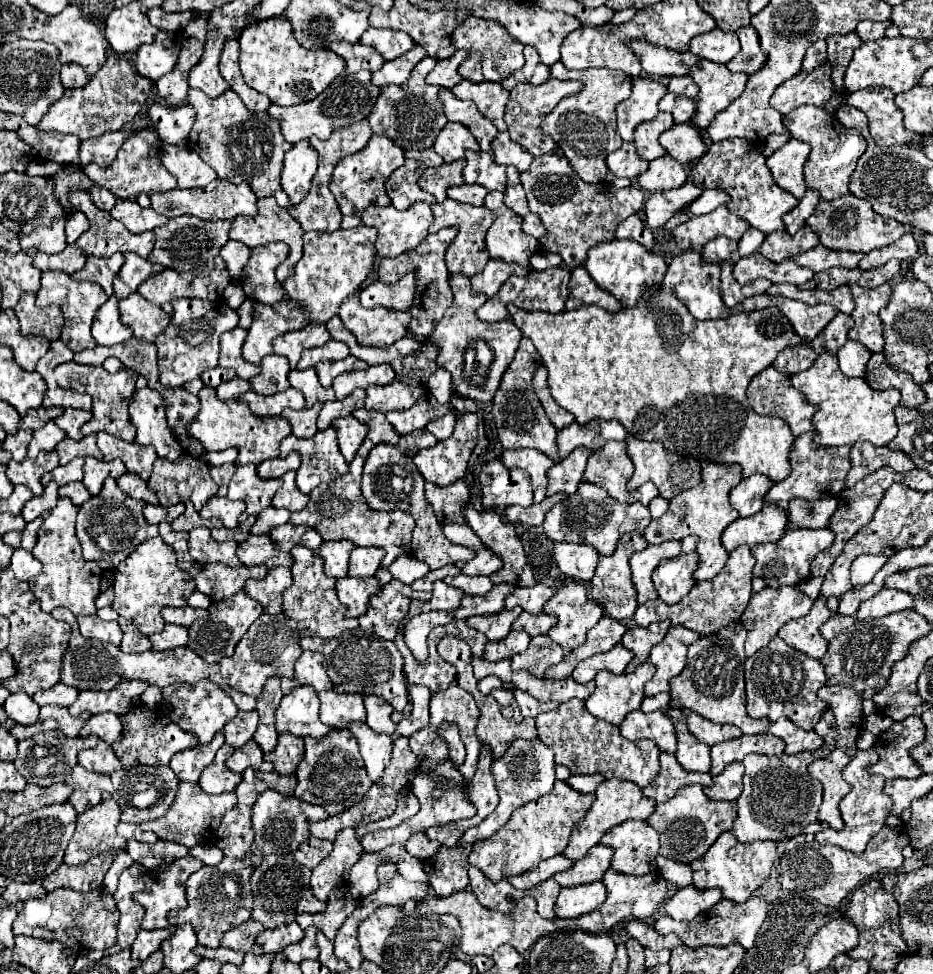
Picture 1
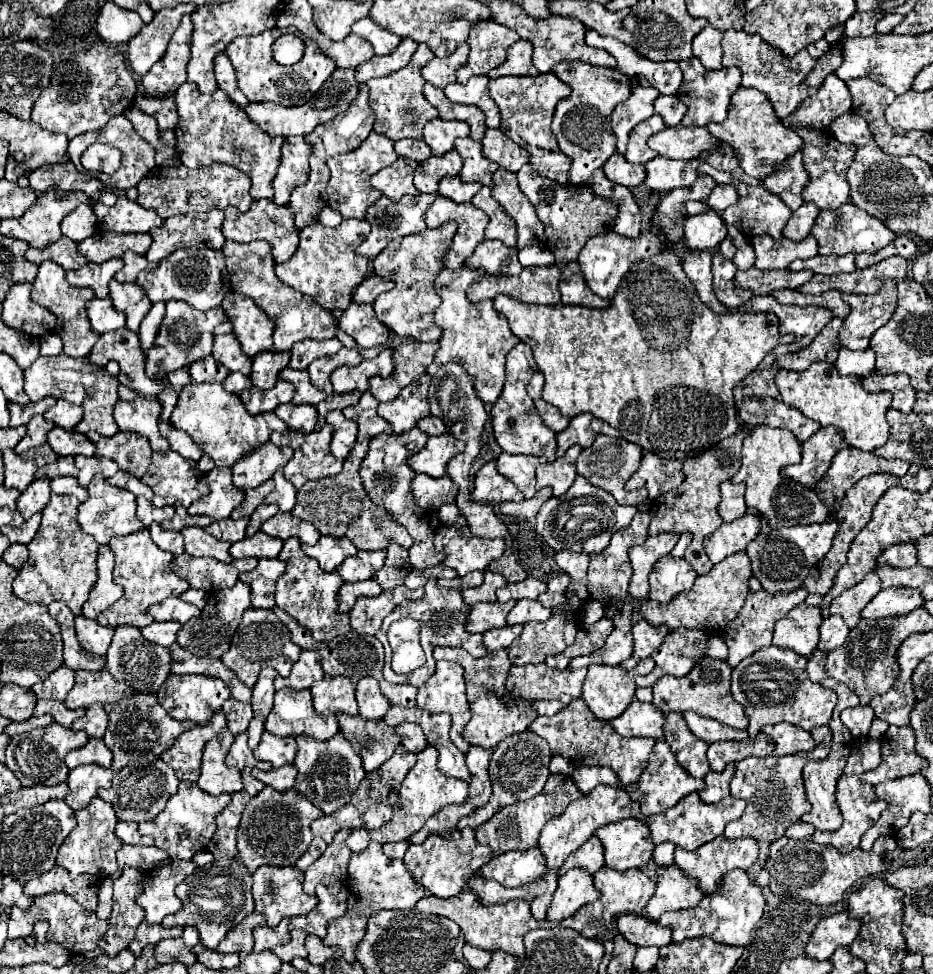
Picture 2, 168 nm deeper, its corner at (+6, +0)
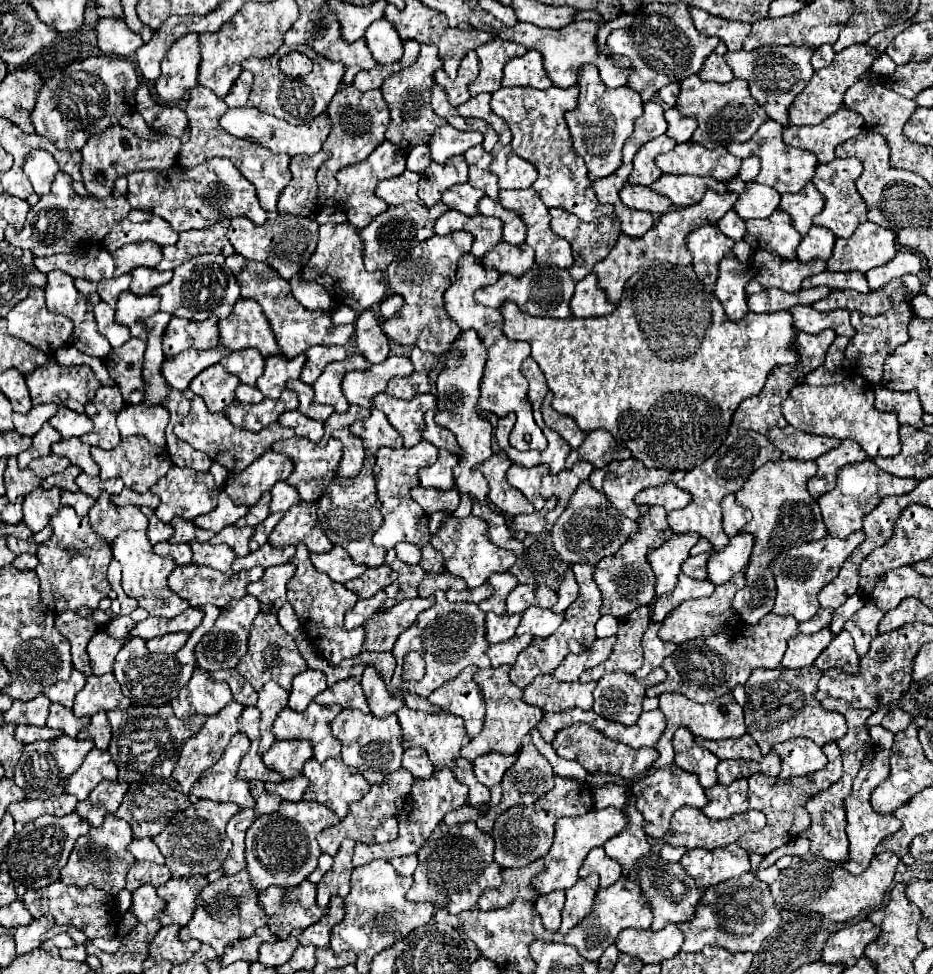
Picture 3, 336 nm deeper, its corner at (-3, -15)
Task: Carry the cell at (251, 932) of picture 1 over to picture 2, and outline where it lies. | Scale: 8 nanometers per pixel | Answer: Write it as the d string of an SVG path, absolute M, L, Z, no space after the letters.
M252 912L252 916L246 916L240 924L236 924L236 928L232 928L232 932L228 932L228 936L224 936L224 940L218 944L218 952L252 952L254 946L254 938L252 938L252 928L254 926L264 926L266 920L264 916L260 916L258 912Z

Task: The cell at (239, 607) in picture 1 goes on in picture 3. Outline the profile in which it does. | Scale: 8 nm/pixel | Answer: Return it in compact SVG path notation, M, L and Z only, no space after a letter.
M245 595L229 605L223 607L219 619L215 621L213 629L209 633L205 633L201 637L201 641L195 647L195 661L197 667L205 669L205 671L219 671L219 669L233 669L237 665L237 661L245 655L247 651L247 635L249 629L253 625L253 619L259 613L259 603L255 597Z

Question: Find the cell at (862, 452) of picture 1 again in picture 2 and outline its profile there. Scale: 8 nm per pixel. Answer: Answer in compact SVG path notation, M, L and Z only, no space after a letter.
M852 446L840 450L834 458L832 458L832 464L826 472L826 476L816 482L814 486L814 492L818 494L820 500L824 500L830 516L836 516L838 508L840 508L840 502L844 500L846 492L864 476L870 476L870 474L878 474L878 472L886 472L886 474L894 474L894 476L904 476L908 472L910 464L904 462L904 460L886 460L886 458L878 458L874 452L862 452L862 450L856 450Z

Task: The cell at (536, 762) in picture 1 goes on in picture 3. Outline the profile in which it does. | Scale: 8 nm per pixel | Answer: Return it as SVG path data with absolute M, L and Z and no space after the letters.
M533 743L521 747L521 751L519 751L519 755L517 755L517 761L515 761L515 763L505 771L505 775L503 775L503 781L501 781L503 799L501 799L501 803L499 803L497 807L489 809L485 815L481 815L481 817L475 821L477 827L479 827L481 831L485 831L485 833L491 833L497 815L505 813L509 807L515 807L515 805L525 805L525 807L529 807L529 805L533 805L537 799L545 797L545 795L553 789L553 777L555 777L555 773L553 773L551 763L537 751L537 747L535 747Z

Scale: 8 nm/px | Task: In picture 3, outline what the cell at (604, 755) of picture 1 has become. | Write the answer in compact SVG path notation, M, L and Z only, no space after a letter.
M577 723L573 727L567 727L567 729L559 731L551 745L553 745L553 749L557 751L559 757L573 759L573 761L581 763L589 773L601 773L601 775L609 773L609 775L615 775L615 777L621 777L621 779L635 779L637 775L649 771L659 757L657 749L649 749L649 747L631 749L631 747L619 743L619 741L607 739L601 731L593 729L591 725L583 725L583 723Z

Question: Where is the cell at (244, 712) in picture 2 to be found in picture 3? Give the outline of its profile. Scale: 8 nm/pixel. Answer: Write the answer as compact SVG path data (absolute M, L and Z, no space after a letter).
M245 707L239 717L239 731L245 733L251 741L259 739L259 709L257 707Z

